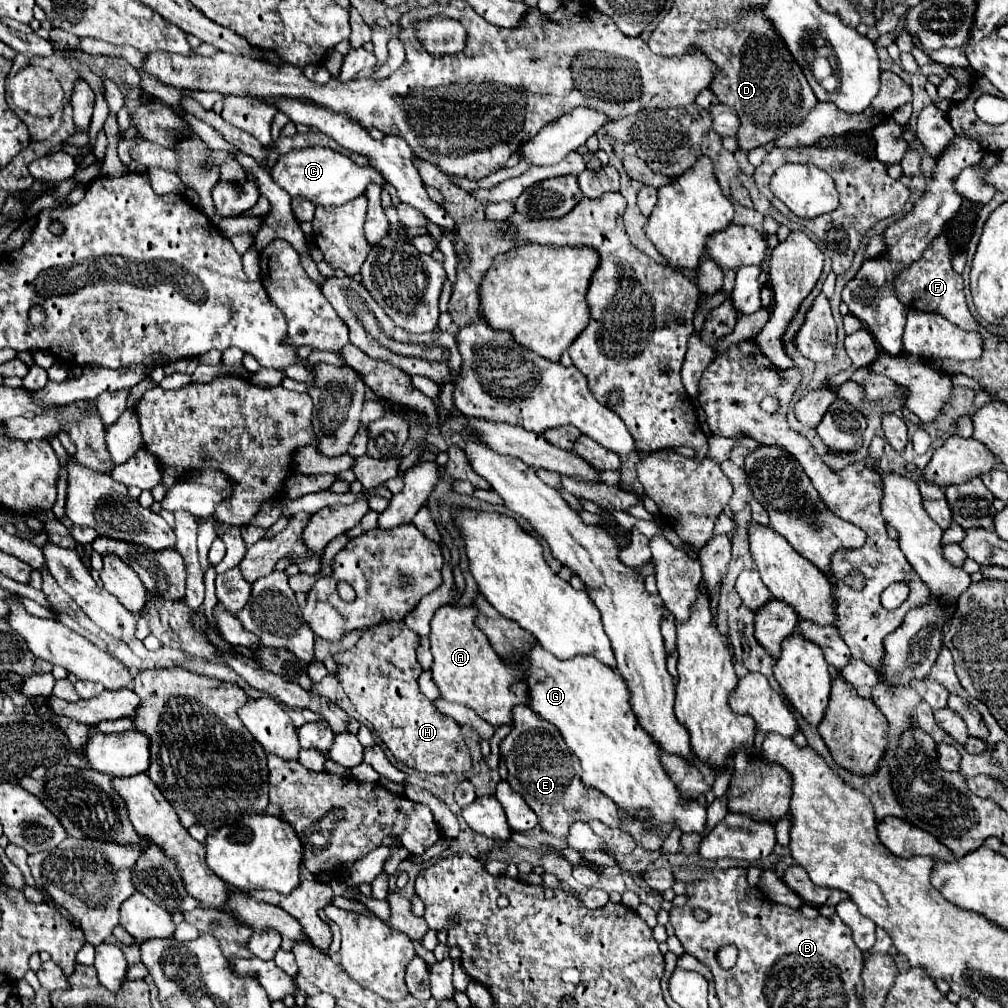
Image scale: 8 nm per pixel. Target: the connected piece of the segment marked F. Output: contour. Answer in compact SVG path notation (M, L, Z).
M940 234L938 240L932 242L932 246L926 250L926 254L922 254L922 258L918 262L912 262L912 266L908 266L900 278L894 282L896 290L898 290L898 298L902 300L904 306L908 308L916 308L922 312L936 312L942 314L944 318L948 318L952 324L960 326L966 332L980 332L980 324L972 318L966 300L964 300L964 286L962 286L962 276L954 274L952 264L950 264L950 248L946 244L946 236Z

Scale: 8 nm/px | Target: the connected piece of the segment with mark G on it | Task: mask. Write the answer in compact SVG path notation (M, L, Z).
M538 644L504 664L528 686L528 706L540 718L552 722L562 732L566 746L580 758L586 786L598 788L622 810L648 808L654 814L648 826L674 822L682 832L704 830L706 808L698 802L680 800L676 786L660 764L660 748L640 726L630 706L626 682L616 670L590 656L558 660Z

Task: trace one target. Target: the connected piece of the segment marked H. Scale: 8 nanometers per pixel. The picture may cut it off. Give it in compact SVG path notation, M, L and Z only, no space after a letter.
M382 622L370 626L354 648L334 656L340 668L336 678L358 714L372 724L374 734L392 750L396 760L428 774L470 770L470 754L460 736L458 724L440 714L418 690L416 680L422 666L414 654L416 646L418 634L406 628L404 622Z

